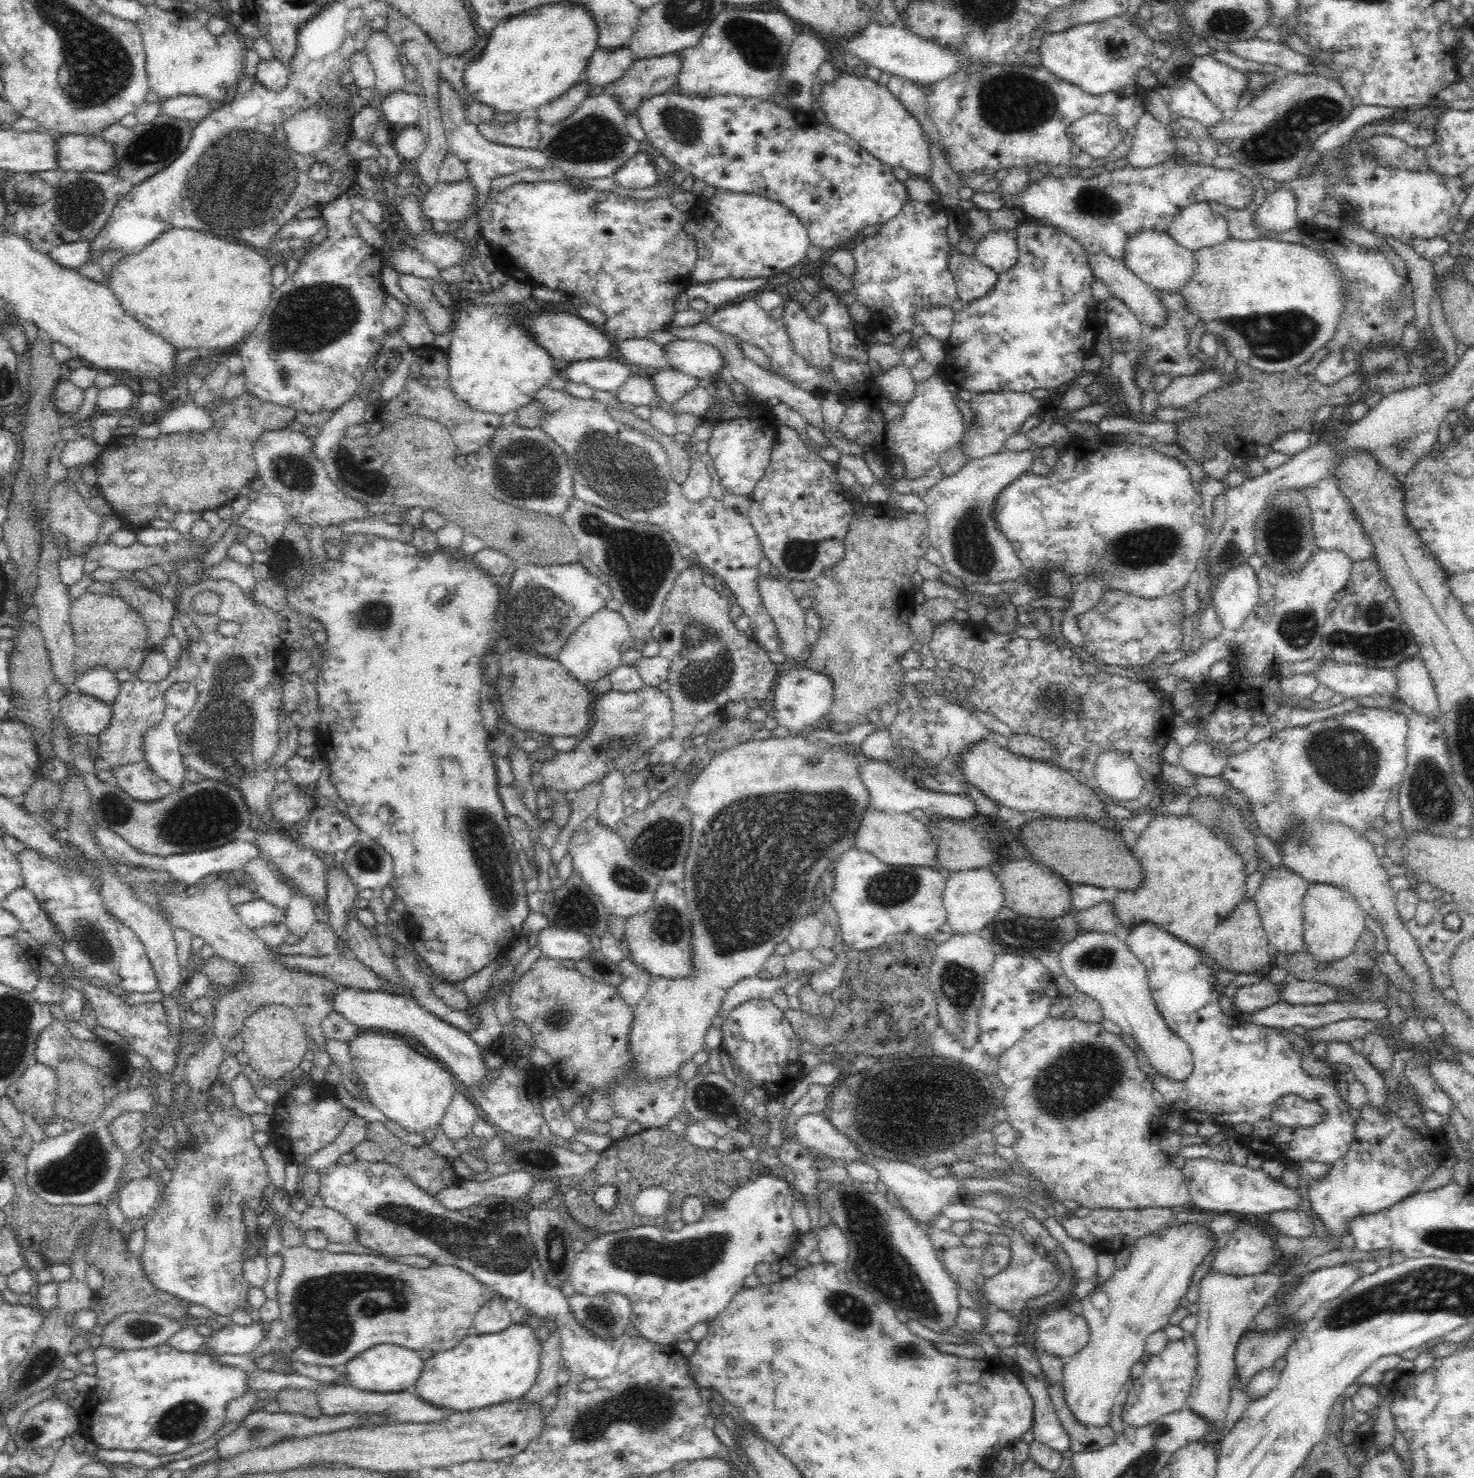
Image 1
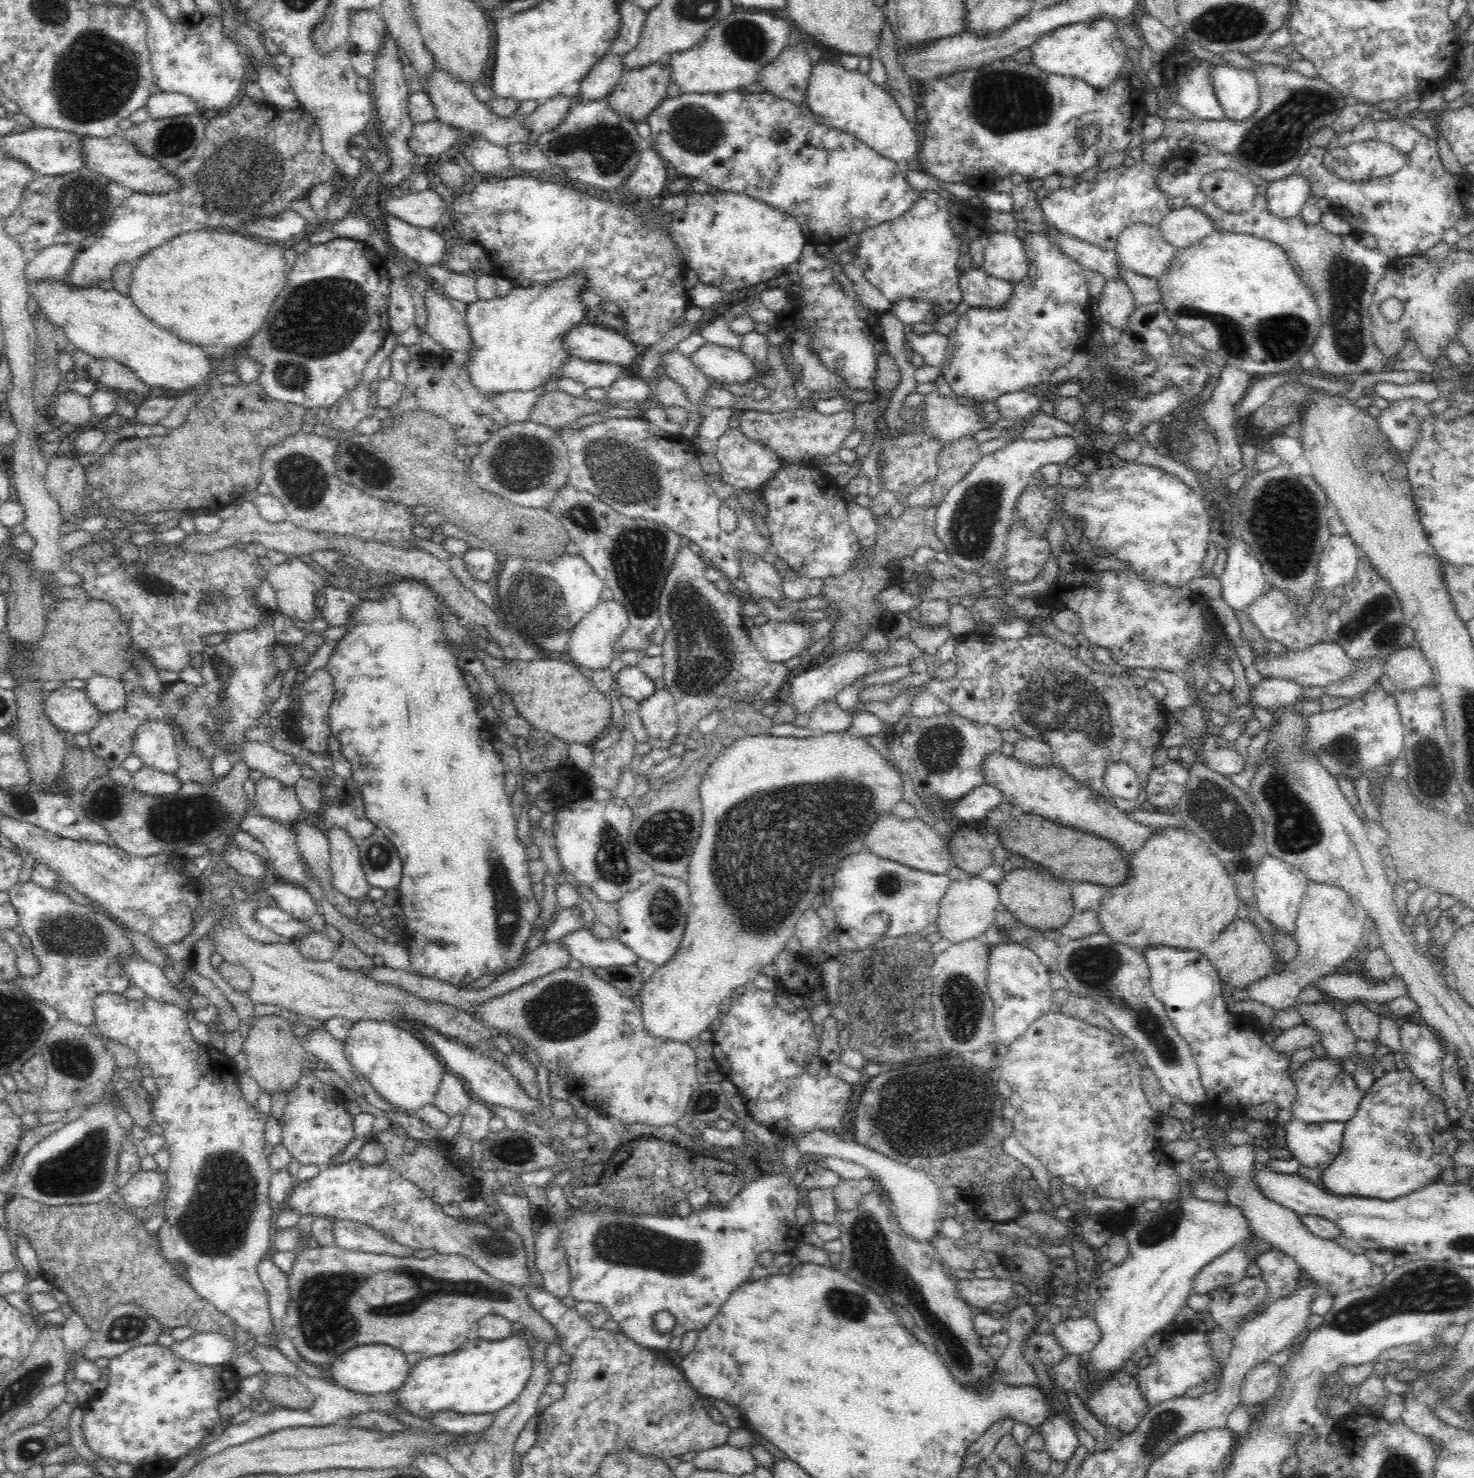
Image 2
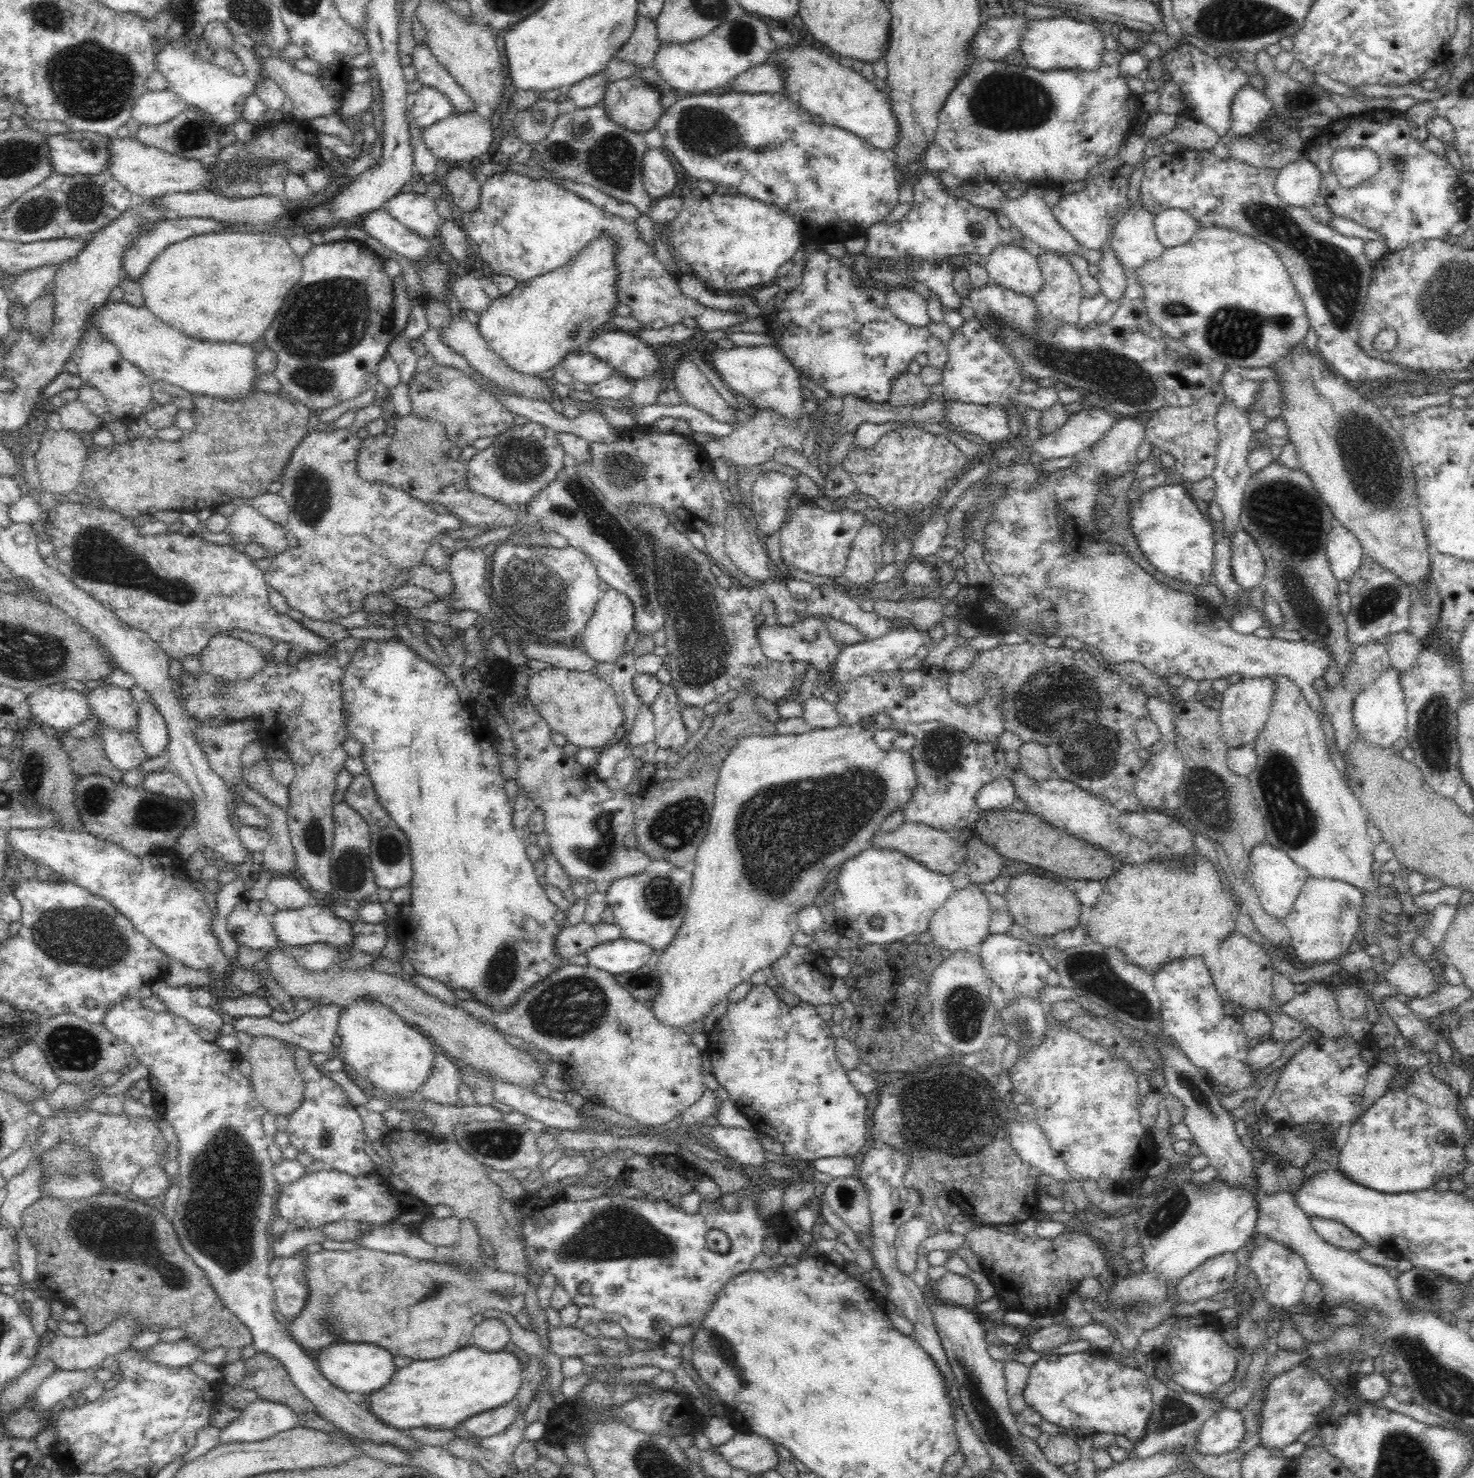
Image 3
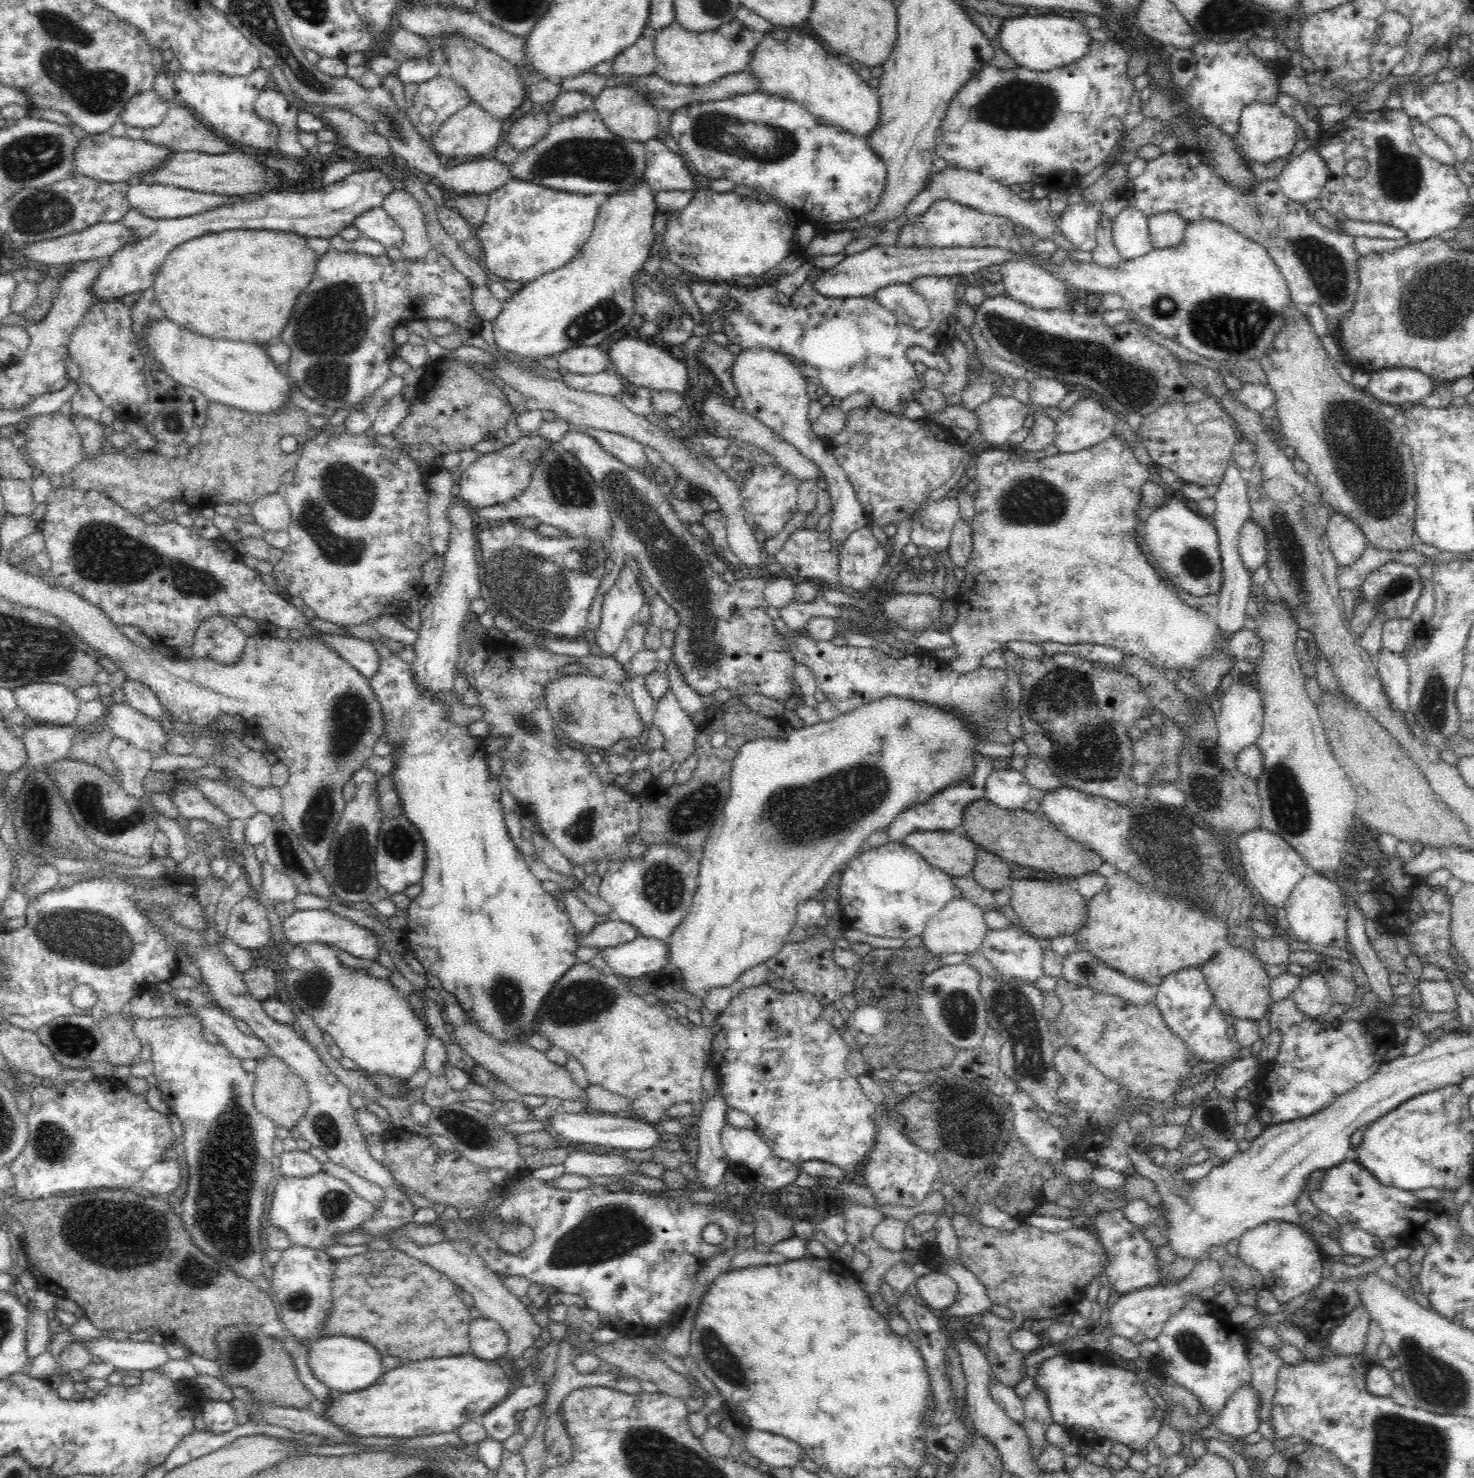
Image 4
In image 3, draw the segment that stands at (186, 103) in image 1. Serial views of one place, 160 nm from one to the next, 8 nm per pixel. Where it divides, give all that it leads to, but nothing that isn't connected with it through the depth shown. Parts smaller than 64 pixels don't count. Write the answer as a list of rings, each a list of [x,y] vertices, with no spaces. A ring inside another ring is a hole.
[[[166,89],[147,91],[136,100],[131,118],[137,120],[139,125],[157,126],[169,122],[189,108],[180,96]]]

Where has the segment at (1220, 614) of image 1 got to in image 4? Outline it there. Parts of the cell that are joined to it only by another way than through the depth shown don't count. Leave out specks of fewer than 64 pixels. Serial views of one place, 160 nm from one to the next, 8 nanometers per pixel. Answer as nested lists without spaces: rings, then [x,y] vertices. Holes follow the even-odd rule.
[[[1248,519],[1239,534],[1239,553],[1242,564],[1249,574],[1254,574],[1266,562],[1268,549],[1264,529]]]

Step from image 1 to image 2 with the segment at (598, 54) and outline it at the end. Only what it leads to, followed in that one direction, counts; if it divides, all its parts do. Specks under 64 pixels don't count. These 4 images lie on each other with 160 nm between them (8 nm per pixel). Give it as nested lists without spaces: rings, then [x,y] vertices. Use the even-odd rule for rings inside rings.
[[[606,52],[581,80],[579,99],[604,99],[612,93],[626,70],[620,54]]]

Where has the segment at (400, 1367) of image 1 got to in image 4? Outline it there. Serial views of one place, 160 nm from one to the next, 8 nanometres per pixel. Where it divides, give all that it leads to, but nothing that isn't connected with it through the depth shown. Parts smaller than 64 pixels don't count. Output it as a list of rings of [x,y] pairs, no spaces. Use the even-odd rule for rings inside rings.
[[[328,1336],[306,1343],[308,1366],[314,1376],[323,1382],[334,1395],[367,1389],[375,1385],[386,1368],[382,1366],[382,1356],[375,1346],[368,1342],[346,1336]]]

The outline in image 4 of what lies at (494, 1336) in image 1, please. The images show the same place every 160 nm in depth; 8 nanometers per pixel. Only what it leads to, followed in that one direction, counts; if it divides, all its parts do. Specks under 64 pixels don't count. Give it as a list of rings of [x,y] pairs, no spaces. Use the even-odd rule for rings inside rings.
[[[467,1351],[456,1356],[410,1361],[385,1370],[382,1378],[367,1389],[333,1395],[329,1407],[324,1410],[324,1416],[355,1436],[414,1438],[424,1434],[454,1431],[468,1421],[478,1420],[508,1396],[510,1386],[510,1378],[501,1365],[495,1361],[482,1360]]]

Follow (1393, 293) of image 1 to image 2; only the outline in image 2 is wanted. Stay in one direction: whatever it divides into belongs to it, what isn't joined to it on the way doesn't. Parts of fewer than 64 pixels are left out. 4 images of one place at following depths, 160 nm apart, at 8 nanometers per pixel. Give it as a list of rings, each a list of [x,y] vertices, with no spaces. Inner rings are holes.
[[[1214,152],[1205,156],[1200,155],[1198,160],[1194,160],[1186,168],[1180,168],[1175,172],[1172,170],[1162,172],[1158,176],[1157,185],[1171,198],[1174,209],[1195,206],[1213,220],[1216,231],[1248,234],[1274,242],[1286,251],[1292,266],[1313,292],[1319,306],[1322,328],[1311,348],[1317,358],[1318,371],[1340,376],[1355,372],[1364,375],[1382,373],[1382,368],[1388,359],[1375,347],[1370,310],[1378,281],[1383,277],[1391,261],[1380,249],[1362,246],[1358,238],[1349,235],[1331,234],[1320,223],[1306,224],[1300,215],[1293,216],[1290,220],[1276,217],[1268,211],[1266,202],[1269,180],[1252,174],[1230,154]],[[1221,169],[1243,172],[1255,184],[1257,193],[1250,210],[1238,214],[1224,212],[1212,199],[1200,193],[1198,182],[1206,174]]]

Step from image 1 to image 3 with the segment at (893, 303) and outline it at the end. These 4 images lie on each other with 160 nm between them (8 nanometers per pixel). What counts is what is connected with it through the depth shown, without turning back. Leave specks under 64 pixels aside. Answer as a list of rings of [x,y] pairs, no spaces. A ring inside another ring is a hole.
[[[932,173],[922,174],[919,178],[912,181],[914,202],[906,214],[894,223],[884,221],[876,222],[866,230],[866,246],[862,253],[870,259],[870,274],[868,281],[884,283],[887,286],[885,292],[892,289],[910,289],[911,282],[920,282],[928,287],[932,294],[940,299],[943,308],[947,310],[959,309],[963,298],[957,293],[953,285],[953,275],[951,269],[947,267],[949,260],[959,257],[968,252],[974,252],[984,256],[990,254],[996,246],[1002,244],[1018,245],[1018,240],[1014,240],[1009,230],[1002,228],[996,216],[989,209],[981,206],[974,206],[964,197],[954,197],[946,193],[946,188],[941,186],[939,177]],[[900,261],[900,268],[895,268],[895,264]]]

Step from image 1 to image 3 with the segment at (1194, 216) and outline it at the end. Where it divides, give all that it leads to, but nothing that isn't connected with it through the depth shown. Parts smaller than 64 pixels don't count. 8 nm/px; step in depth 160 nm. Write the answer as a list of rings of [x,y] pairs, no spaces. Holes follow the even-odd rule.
[[[1166,209],[1155,213],[1153,226],[1166,249],[1188,243],[1201,229],[1199,222],[1184,209]]]

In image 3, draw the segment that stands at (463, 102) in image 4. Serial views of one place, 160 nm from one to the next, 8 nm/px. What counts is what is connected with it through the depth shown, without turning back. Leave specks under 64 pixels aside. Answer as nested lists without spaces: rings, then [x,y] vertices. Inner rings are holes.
[[[422,85],[417,92],[408,94],[407,104],[408,118],[421,130],[453,113],[452,104],[447,100],[447,96],[428,85]]]

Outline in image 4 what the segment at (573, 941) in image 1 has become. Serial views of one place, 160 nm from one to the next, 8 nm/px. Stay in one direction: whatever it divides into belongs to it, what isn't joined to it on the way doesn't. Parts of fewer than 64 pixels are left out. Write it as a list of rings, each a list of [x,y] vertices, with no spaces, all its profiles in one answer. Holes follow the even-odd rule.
[[[638,935],[618,946],[600,949],[606,969],[615,975],[634,978],[668,965],[668,947],[655,938]]]

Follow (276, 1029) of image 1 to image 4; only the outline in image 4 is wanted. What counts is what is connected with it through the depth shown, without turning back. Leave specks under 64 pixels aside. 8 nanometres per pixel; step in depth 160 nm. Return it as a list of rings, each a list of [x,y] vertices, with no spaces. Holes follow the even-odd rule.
[[[270,1052],[268,1056],[263,1056],[255,1061],[253,1100],[256,1110],[274,1122],[277,1127],[284,1127],[292,1131],[292,1128],[306,1114],[308,1106],[311,1105],[304,1080],[300,1079],[284,1061]]]

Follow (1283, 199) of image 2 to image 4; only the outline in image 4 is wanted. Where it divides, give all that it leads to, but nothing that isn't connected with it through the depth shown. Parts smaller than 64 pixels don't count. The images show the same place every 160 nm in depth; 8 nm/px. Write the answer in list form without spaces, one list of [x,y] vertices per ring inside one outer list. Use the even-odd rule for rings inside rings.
[[[1316,141],[1300,156],[1290,158],[1277,178],[1281,191],[1288,199],[1306,203],[1319,198],[1328,182],[1328,170],[1319,156]]]

